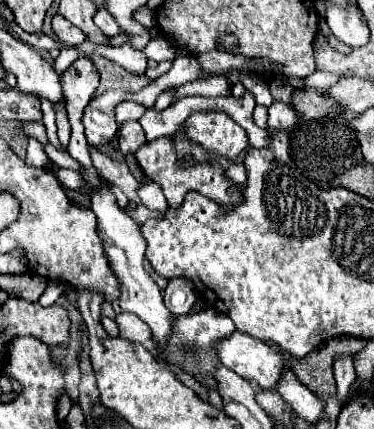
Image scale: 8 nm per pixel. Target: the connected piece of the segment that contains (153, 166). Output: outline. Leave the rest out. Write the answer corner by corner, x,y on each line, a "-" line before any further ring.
160,137
160,139
154,139
154,141
146,141
136,151
136,161
138,161
138,165
144,171
144,175
150,181
160,183
160,187
164,191
164,197
168,199
170,207
180,207
182,201
184,201
184,197
186,197
186,193
190,193
190,191
206,195
208,199
216,201
222,209
232,209
232,207
236,207
236,205
240,205
244,201
244,193
242,193
244,185
238,185
236,193
230,193
230,187
234,183
226,177
226,169
222,165
218,165
218,161
198,163
198,165
190,165
190,167
180,165
172,137

